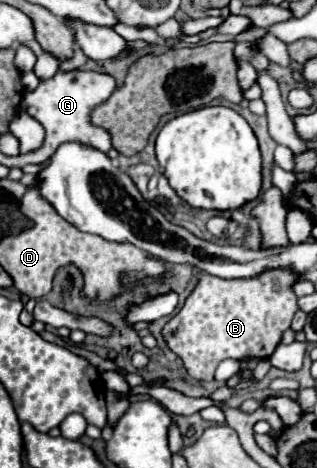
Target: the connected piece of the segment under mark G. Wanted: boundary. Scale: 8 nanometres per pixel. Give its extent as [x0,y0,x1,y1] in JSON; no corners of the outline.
[18,70,116,166]

